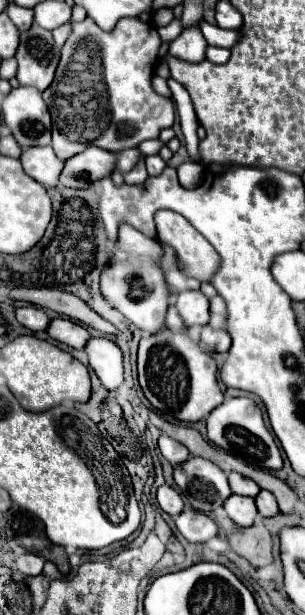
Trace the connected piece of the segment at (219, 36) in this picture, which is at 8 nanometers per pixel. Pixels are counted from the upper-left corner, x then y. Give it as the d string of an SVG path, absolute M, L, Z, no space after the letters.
M199 22L199 28L207 40L209 46L219 46L219 48L231 48L239 40L239 30L223 30L217 26L211 26L207 22Z

